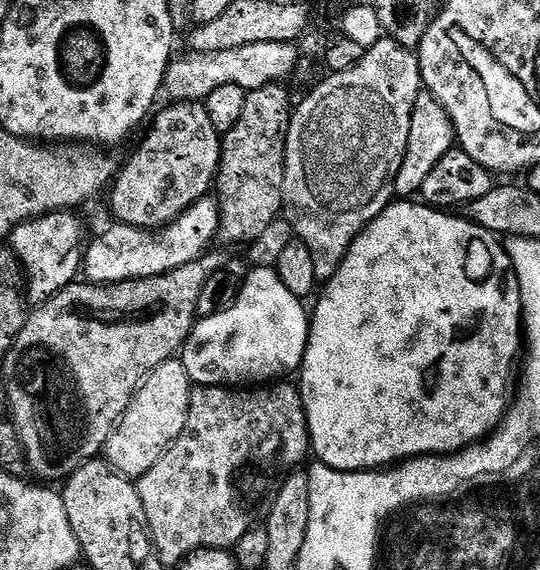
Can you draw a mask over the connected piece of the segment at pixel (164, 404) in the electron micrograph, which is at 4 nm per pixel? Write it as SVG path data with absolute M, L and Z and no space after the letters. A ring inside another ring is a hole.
M171 358L148 372L103 449L106 460L114 470L132 479L141 478L149 472L185 428L192 392L193 384L182 360L178 358Z

